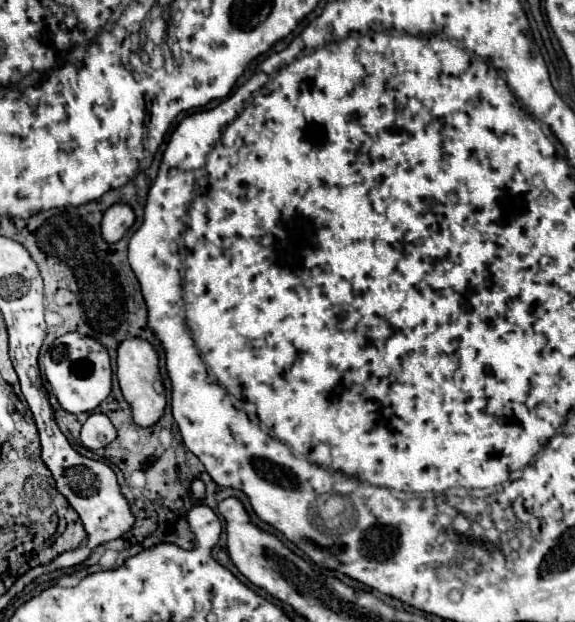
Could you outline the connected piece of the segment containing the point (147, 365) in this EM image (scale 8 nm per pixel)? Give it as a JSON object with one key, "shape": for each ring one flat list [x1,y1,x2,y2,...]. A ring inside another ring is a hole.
{"shape":[[141,337,123,339,117,351,119,351,117,379,119,379,119,385,121,385,125,399,129,401,129,405,133,409,133,421,141,427,151,427,161,419,163,409,167,405,165,389,163,389,161,377,159,377,159,355,157,355,155,347]]}

